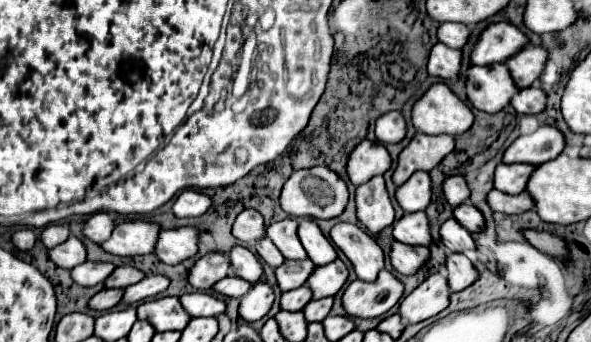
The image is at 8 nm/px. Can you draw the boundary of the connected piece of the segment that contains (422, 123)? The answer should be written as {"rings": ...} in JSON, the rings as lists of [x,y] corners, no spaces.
{"rings":[[[444,83],[432,85],[412,109],[412,123],[426,135],[462,135],[474,123],[474,113]]]}

